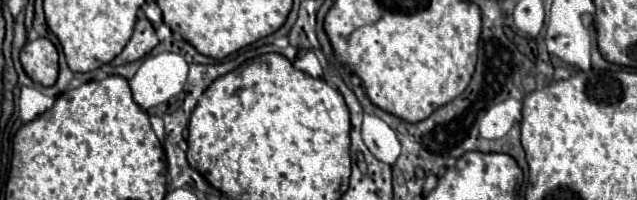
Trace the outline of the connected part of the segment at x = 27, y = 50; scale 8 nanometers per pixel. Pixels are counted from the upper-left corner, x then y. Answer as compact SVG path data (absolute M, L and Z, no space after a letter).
M39 37L37 41L29 41L21 49L21 65L35 83L45 87L55 85L59 75L59 55L49 39Z

